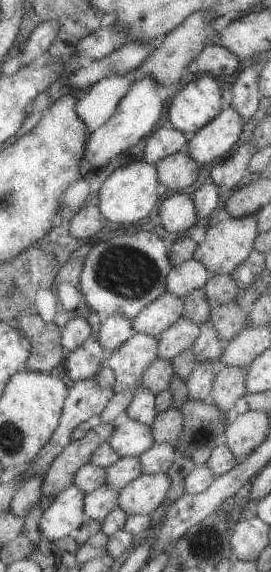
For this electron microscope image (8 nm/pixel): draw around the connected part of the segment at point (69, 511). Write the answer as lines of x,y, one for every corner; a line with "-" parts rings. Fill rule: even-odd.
74,485
59,491
44,509
39,519
40,535
50,541
56,541
86,521
82,502
84,494

